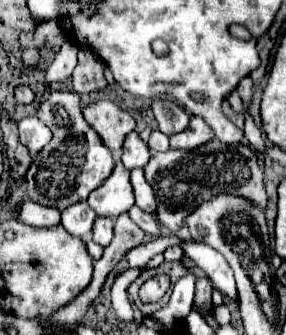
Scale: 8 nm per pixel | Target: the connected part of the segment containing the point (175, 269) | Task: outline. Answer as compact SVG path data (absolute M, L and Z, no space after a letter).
M173 261L173 263L163 263L159 269L153 269L153 271L147 271L147 273L143 273L137 281L139 281L139 287L147 281L147 277L153 277L153 275L157 275L157 273L167 273L169 277L171 277L171 285L173 283L177 283L177 279L181 277L181 275L187 275L187 273L191 273L181 261Z

